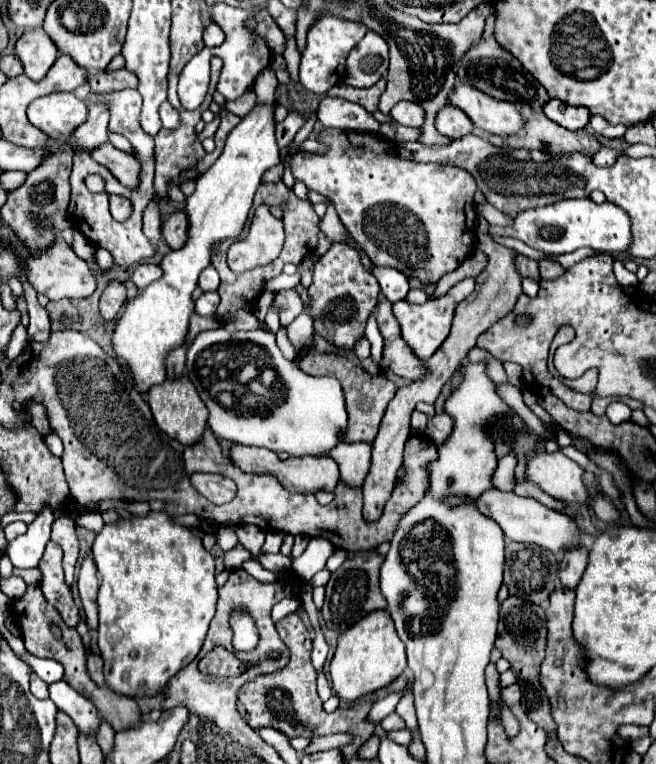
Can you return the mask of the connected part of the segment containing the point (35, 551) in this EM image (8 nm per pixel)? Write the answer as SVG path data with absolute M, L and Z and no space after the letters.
M45 505L37 511L35 521L29 525L29 531L19 535L15 541L11 541L7 553L11 557L11 563L15 567L35 567L45 551L45 545L49 541L51 523L55 521L55 513L51 505Z

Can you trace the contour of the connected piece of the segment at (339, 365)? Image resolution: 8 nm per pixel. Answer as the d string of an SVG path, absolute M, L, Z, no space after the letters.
M313 333L313 343L303 347L301 355L299 355L299 369L309 373L309 375L331 375L335 379L339 379L339 383L343 385L343 393L345 393L345 401L347 401L347 413L349 413L349 423L347 423L347 433L343 433L343 443L353 443L353 441L367 441L373 443L379 423L385 415L387 403L395 397L395 383L389 381L383 371L379 369L379 375L371 375L363 363L359 361L359 357L355 355L355 351L343 351L341 347L331 345L327 339L323 339L321 335Z

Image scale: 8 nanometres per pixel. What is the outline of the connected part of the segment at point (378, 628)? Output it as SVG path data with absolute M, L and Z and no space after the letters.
M373 611L357 625L347 629L339 639L335 657L331 661L331 683L341 701L353 703L359 697L393 683L403 673L405 667L407 667L405 647L391 623L389 613Z

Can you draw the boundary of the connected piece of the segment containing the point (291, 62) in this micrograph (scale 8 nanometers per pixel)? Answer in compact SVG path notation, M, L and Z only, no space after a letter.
M287 39L287 49L283 53L285 57L285 63L287 63L287 73L291 77L291 81L299 81L299 59L301 59L301 53L297 51L295 47L295 39Z

